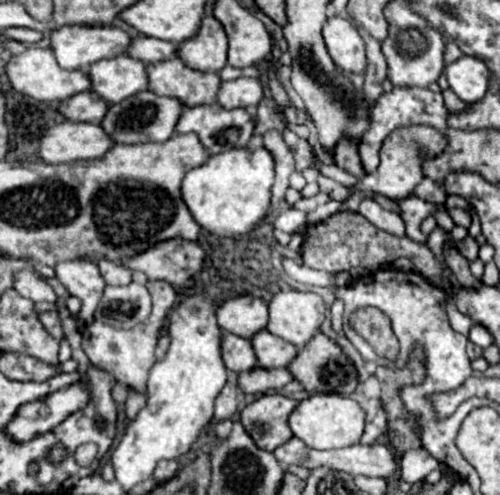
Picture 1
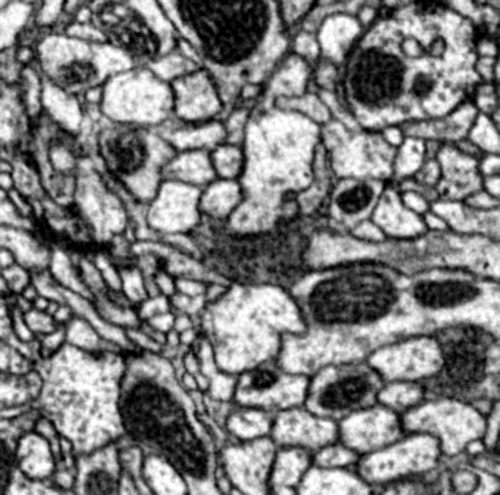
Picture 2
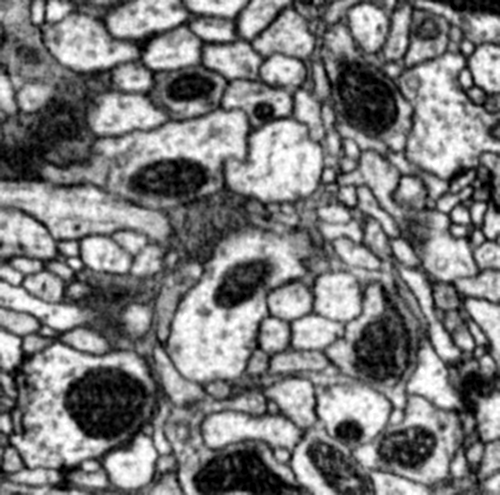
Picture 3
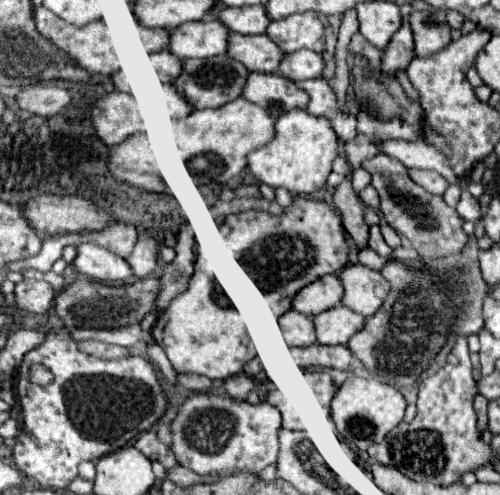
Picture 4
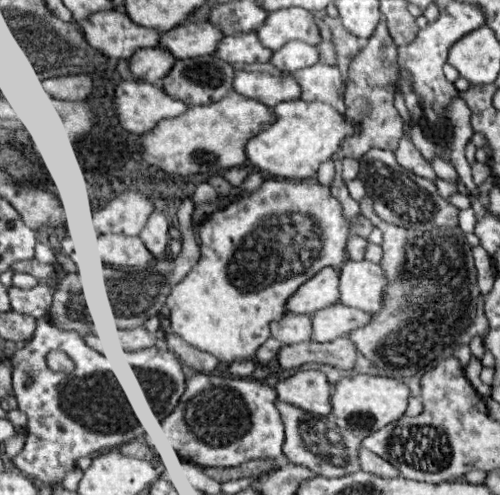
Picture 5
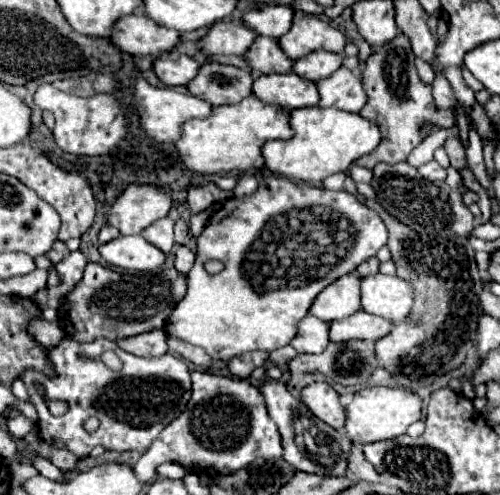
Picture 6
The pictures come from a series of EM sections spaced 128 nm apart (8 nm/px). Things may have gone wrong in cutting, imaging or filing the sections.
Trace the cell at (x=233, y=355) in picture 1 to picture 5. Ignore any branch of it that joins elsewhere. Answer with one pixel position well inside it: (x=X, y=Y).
(x=296, y=327)

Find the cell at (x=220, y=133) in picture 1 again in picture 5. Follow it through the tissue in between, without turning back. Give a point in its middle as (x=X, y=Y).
(x=271, y=88)

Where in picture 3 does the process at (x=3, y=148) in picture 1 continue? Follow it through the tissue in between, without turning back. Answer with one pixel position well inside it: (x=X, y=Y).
(x=32, y=98)

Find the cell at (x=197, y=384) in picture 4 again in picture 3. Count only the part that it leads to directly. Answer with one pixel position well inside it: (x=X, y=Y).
(x=220, y=390)

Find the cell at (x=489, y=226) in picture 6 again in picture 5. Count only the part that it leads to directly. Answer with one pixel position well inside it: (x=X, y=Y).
(x=491, y=230)

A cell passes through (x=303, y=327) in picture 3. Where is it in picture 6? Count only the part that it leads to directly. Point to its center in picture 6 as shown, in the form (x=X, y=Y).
(x=364, y=326)

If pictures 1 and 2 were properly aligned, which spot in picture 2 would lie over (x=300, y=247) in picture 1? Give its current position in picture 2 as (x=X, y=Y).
(x=187, y=270)

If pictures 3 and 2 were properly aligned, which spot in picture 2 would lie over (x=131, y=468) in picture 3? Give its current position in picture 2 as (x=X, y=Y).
(x=340, y=14)

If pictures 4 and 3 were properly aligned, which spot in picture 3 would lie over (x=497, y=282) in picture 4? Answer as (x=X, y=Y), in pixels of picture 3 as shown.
(x=491, y=286)

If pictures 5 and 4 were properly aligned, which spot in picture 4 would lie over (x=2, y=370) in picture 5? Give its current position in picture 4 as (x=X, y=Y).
(x=9, y=370)

